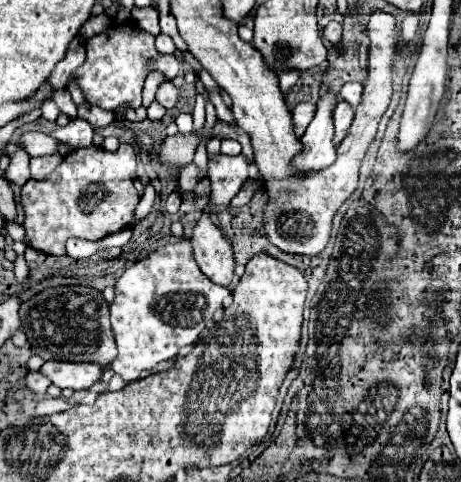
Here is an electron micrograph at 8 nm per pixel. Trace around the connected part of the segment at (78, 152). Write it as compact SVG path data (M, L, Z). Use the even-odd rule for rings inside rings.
M122 143L116 153L94 145L70 151L46 179L28 179L22 187L22 207L26 215L22 223L26 229L24 243L46 255L64 255L64 245L70 237L98 241L130 227L140 201L130 179L134 173L136 151L132 145Z

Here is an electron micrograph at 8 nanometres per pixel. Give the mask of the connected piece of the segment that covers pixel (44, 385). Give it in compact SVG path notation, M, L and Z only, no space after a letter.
M28 373L28 377L26 377L26 385L34 393L46 393L46 389L50 387L50 383L52 381L46 375L40 375L40 373Z

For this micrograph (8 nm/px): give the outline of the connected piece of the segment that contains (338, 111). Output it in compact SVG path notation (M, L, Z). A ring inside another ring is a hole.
M340 101L338 107L334 109L334 125L336 125L334 145L342 143L342 139L348 135L352 119L354 119L354 107L350 107L350 103L346 103L346 101Z

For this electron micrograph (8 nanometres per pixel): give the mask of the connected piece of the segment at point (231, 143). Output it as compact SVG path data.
M223 139L221 141L220 152L224 155L235 156L241 153L242 147L234 139Z

